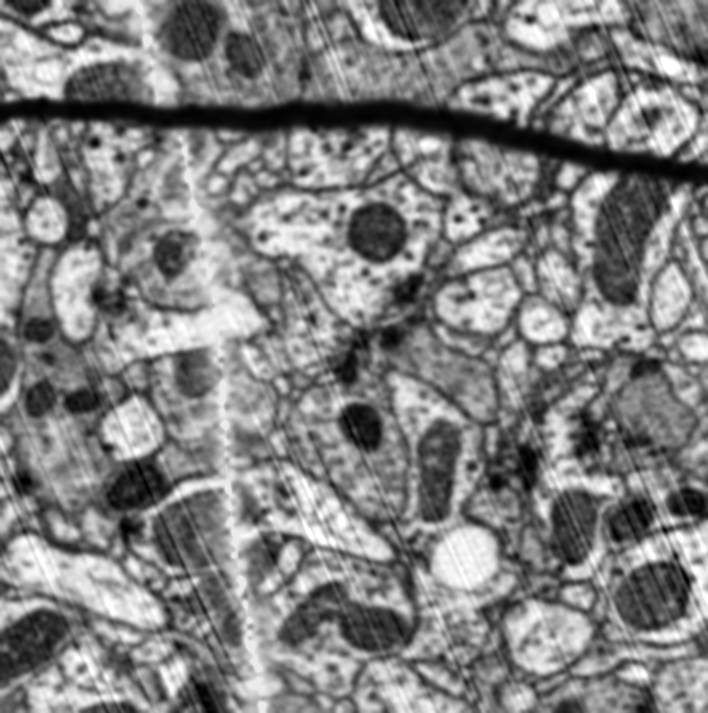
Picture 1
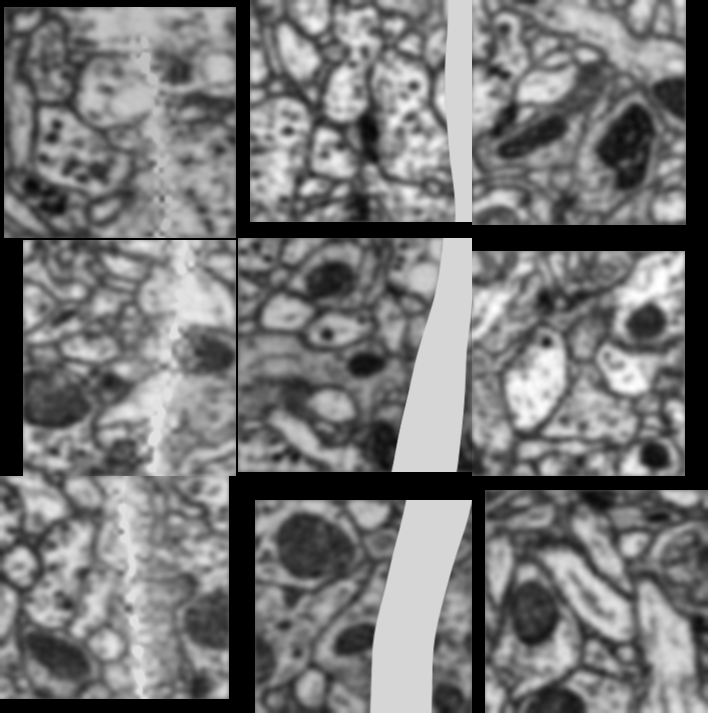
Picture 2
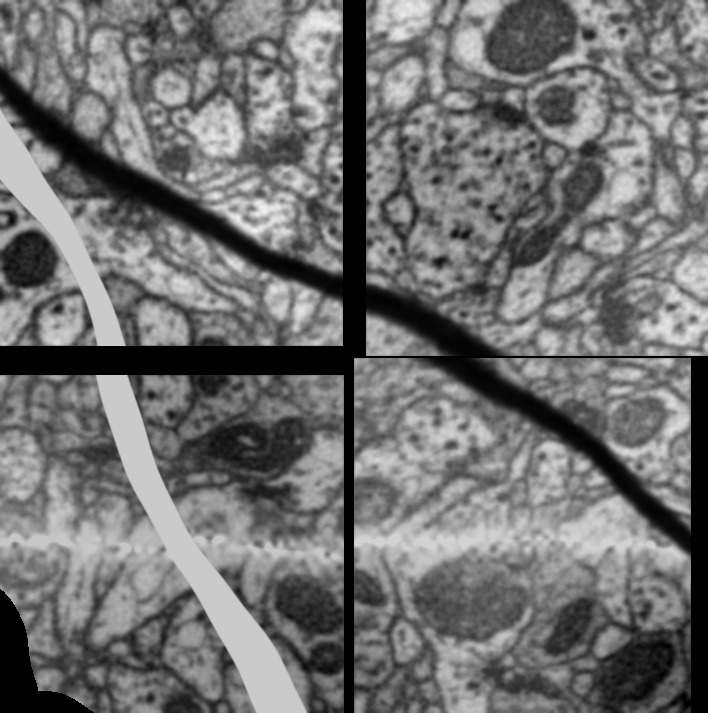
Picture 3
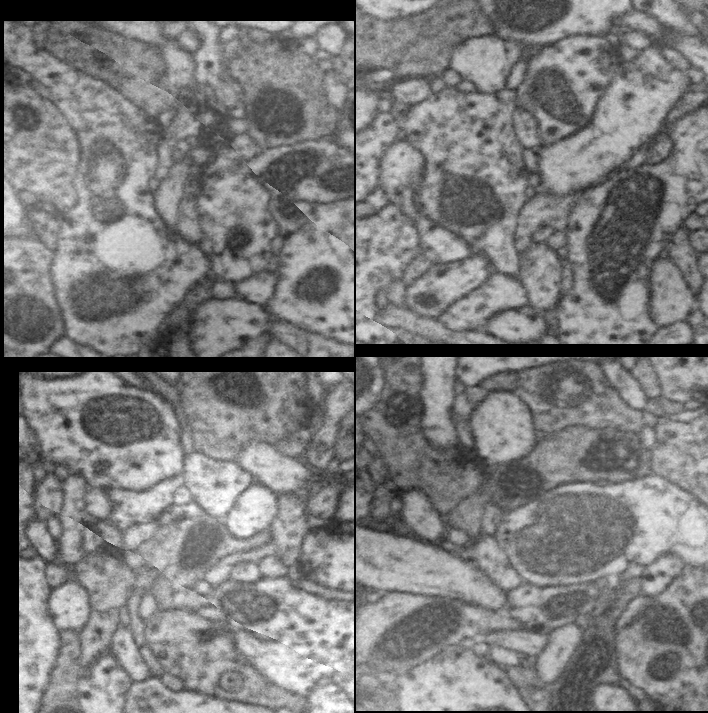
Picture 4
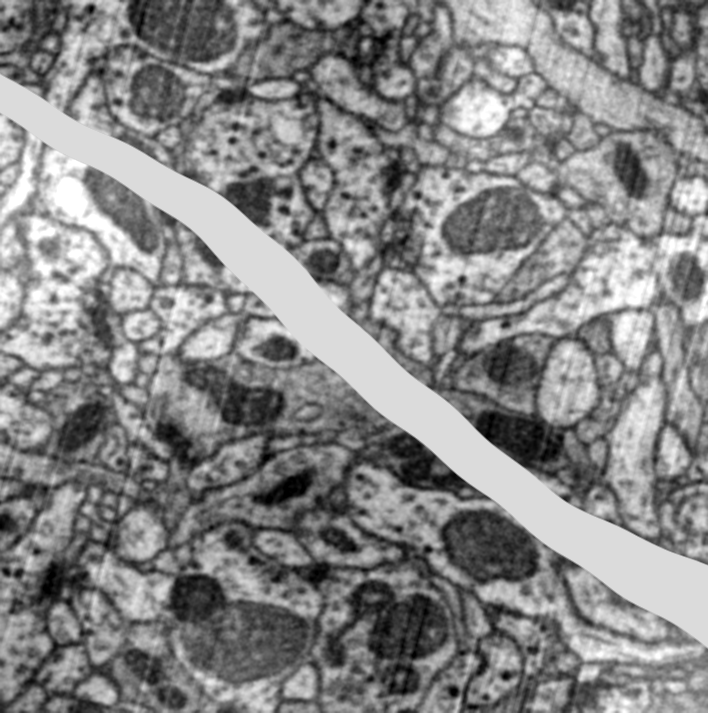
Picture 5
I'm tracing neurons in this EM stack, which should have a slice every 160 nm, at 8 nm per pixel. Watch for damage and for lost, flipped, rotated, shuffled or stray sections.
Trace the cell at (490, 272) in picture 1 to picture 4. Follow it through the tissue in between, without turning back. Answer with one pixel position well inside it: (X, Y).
(500, 293)

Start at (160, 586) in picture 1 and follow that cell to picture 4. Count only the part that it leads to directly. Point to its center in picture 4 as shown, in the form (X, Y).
(484, 550)

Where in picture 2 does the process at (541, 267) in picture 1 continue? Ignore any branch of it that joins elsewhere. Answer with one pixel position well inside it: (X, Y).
(63, 211)

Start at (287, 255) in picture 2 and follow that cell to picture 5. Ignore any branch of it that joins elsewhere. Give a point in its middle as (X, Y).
(359, 203)

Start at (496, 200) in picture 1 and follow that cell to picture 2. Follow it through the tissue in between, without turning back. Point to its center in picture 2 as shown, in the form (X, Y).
(226, 189)

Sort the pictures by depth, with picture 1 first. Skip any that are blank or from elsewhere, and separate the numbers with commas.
1, 4, 5, 3, 2

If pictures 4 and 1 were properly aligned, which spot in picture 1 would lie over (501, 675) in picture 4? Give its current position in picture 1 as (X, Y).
(136, 675)

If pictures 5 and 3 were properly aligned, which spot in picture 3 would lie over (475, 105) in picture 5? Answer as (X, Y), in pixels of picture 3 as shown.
(223, 135)

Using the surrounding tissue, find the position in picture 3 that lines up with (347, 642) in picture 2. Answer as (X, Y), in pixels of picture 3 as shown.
(363, 586)

